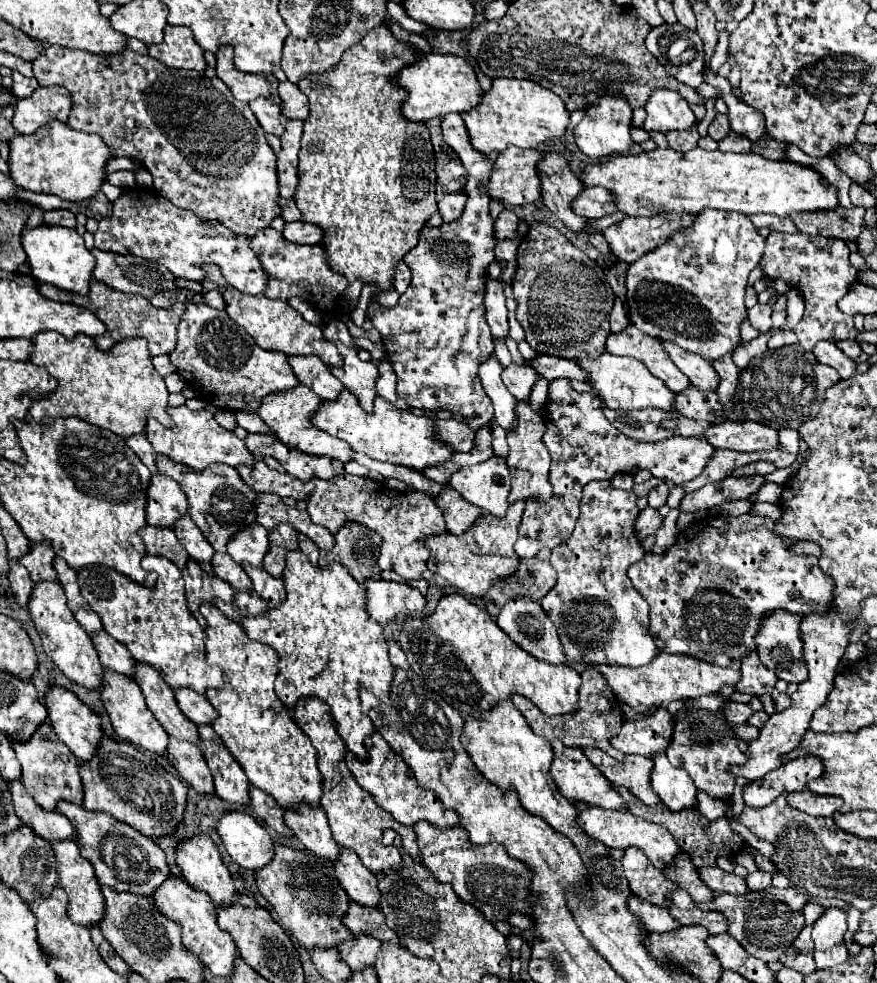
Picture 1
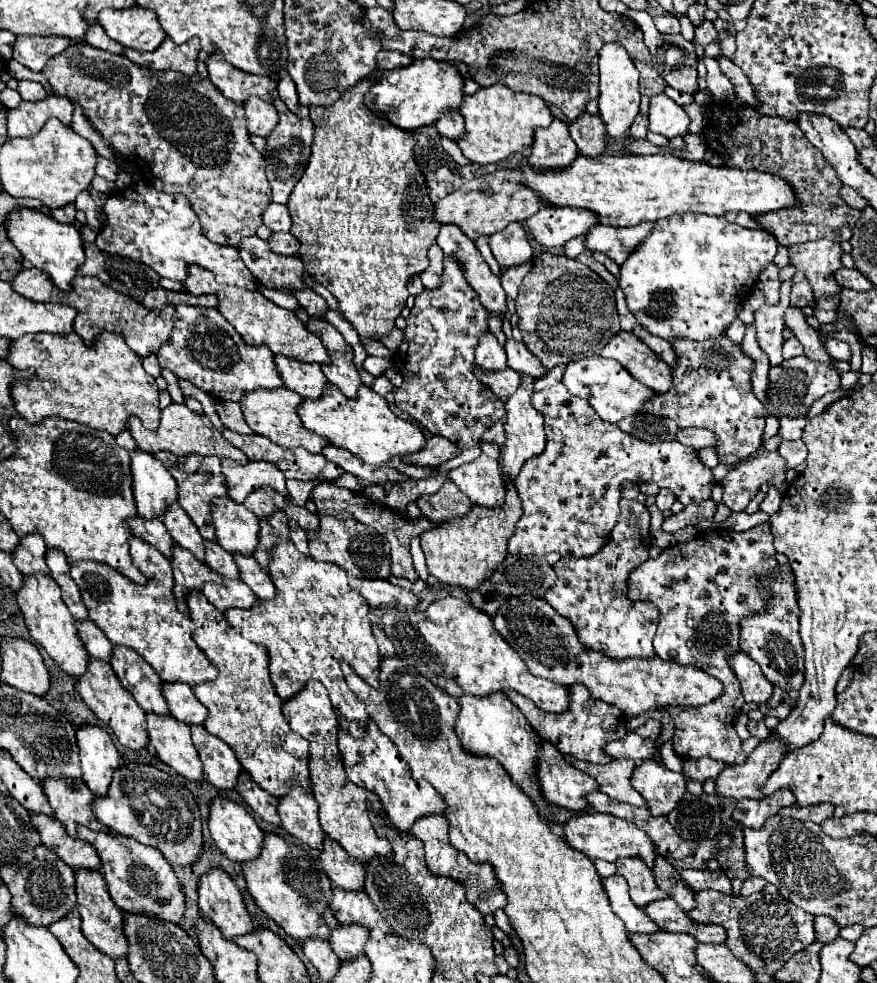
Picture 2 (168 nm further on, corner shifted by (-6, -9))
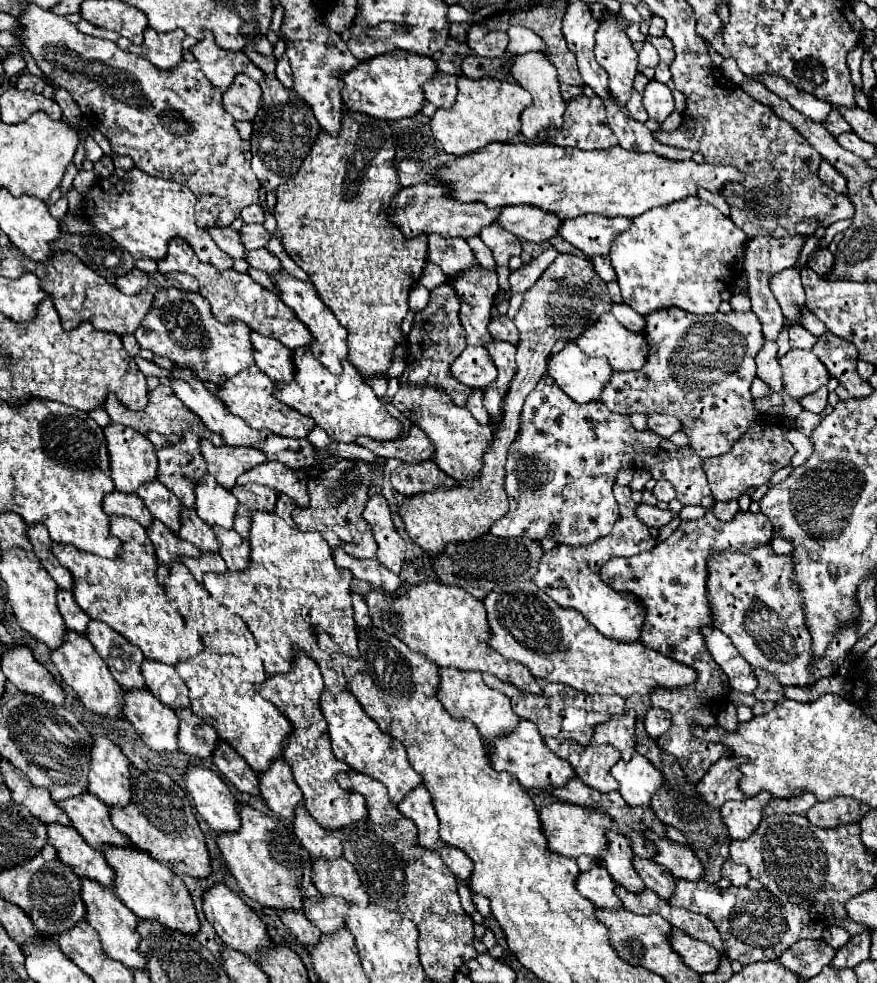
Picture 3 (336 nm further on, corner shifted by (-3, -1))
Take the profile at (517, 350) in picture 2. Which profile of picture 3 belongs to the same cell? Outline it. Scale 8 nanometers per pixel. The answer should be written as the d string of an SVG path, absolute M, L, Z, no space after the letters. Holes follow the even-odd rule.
M493 316L489 328L491 328L491 336L495 336L495 340L505 340L505 342L517 344L517 328L509 316Z

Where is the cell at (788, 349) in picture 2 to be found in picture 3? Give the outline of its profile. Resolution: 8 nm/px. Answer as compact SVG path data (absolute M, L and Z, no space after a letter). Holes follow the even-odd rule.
M797 324L789 326L789 340L791 340L791 348L811 350L811 346L815 344L815 336L811 332L807 332L803 326L797 326Z

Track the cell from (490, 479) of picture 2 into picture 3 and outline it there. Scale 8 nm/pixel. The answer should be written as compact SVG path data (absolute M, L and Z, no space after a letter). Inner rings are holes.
M401 384L393 396L393 404L405 414L405 418L419 426L435 446L435 464L455 480L471 480L483 466L485 448L491 442L491 428L479 424L467 408L457 406L441 388Z

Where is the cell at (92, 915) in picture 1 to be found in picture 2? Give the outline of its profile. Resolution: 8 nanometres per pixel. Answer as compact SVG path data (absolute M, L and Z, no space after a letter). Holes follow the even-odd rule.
M88 868L76 870L76 896L78 896L78 912L82 918L82 934L88 942L92 942L100 952L108 954L110 958L126 956L128 944L122 932L122 910L110 900L106 892L106 882L100 872L90 872Z

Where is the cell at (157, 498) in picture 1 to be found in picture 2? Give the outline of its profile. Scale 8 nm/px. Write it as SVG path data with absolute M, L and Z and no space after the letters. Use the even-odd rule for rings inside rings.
M134 452L130 458L138 516L146 520L162 518L166 508L178 500L174 476L170 476L170 472L148 452Z

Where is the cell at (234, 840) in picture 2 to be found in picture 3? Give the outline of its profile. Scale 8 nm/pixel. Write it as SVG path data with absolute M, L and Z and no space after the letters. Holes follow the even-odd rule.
M201 764L187 766L183 774L185 788L193 798L197 812L217 832L235 832L241 824L235 796L229 786L211 768Z

